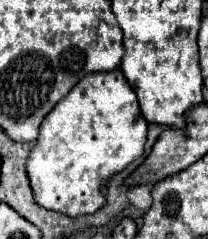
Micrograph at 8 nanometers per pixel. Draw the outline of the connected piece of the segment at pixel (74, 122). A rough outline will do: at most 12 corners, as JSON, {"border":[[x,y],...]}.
{"border":[[120,70],[92,72],[28,156],[36,204],[106,204],[148,122]]}

